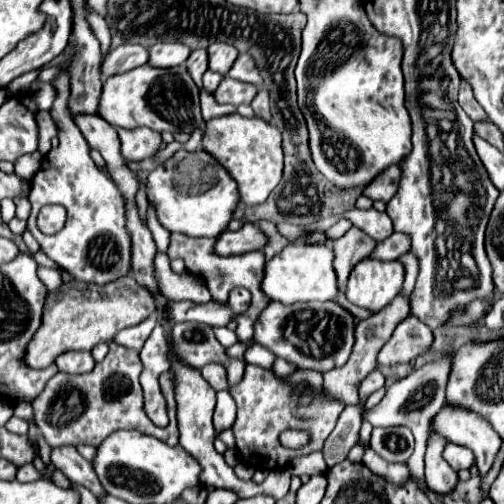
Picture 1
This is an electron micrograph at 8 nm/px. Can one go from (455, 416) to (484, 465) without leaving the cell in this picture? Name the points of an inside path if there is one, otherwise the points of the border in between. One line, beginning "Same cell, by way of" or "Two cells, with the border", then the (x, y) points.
Same cell, by way of (481, 435), (481, 463)

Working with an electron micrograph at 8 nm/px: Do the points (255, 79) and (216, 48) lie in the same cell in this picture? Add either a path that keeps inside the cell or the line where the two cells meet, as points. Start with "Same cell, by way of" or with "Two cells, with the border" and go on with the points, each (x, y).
Two cells, with the border (228, 76), (231, 67), (234, 67), (235, 61), (238, 59), (238, 56), (240, 54)

